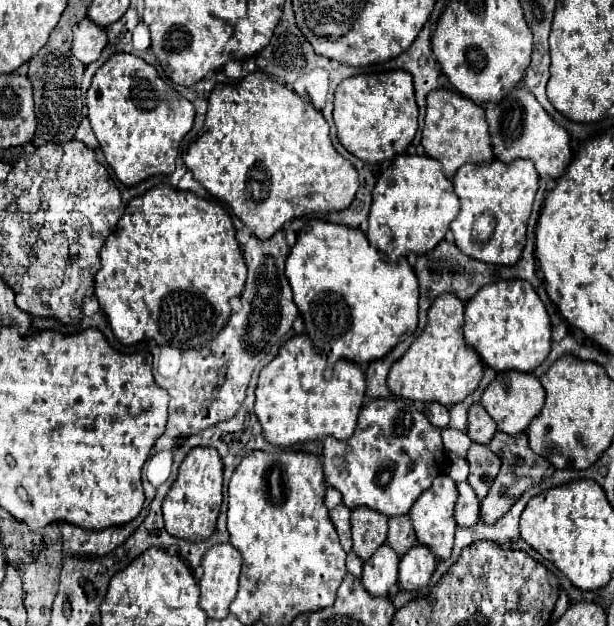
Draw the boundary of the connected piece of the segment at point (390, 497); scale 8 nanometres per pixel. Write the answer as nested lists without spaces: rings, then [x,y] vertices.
[[[377,397],[359,411],[359,423],[347,441],[325,437],[323,475],[325,481],[343,495],[343,503],[353,509],[359,505],[377,509],[387,517],[405,515],[417,497],[441,473],[445,449],[441,429],[431,425],[411,399]]]

